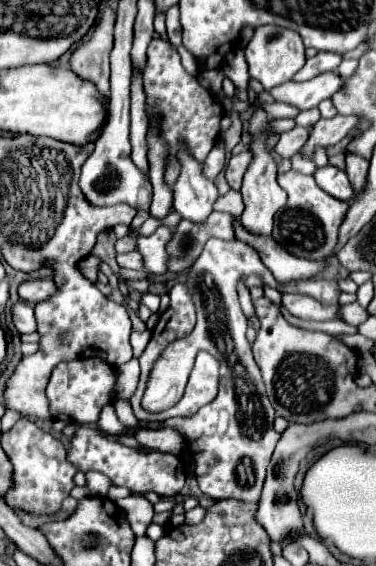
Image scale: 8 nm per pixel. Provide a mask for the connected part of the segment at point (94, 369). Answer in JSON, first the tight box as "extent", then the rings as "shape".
{"extent":[46,358,116,424],"shape":[[[80,358],[56,364],[46,390],[52,418],[62,420],[64,424],[96,424],[102,408],[112,402],[114,384],[116,368],[102,358]]]}

